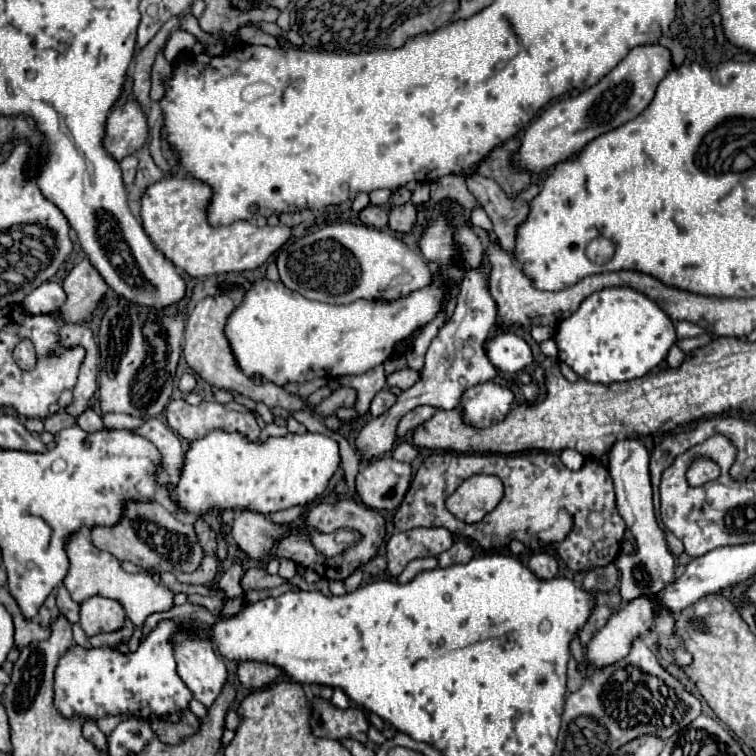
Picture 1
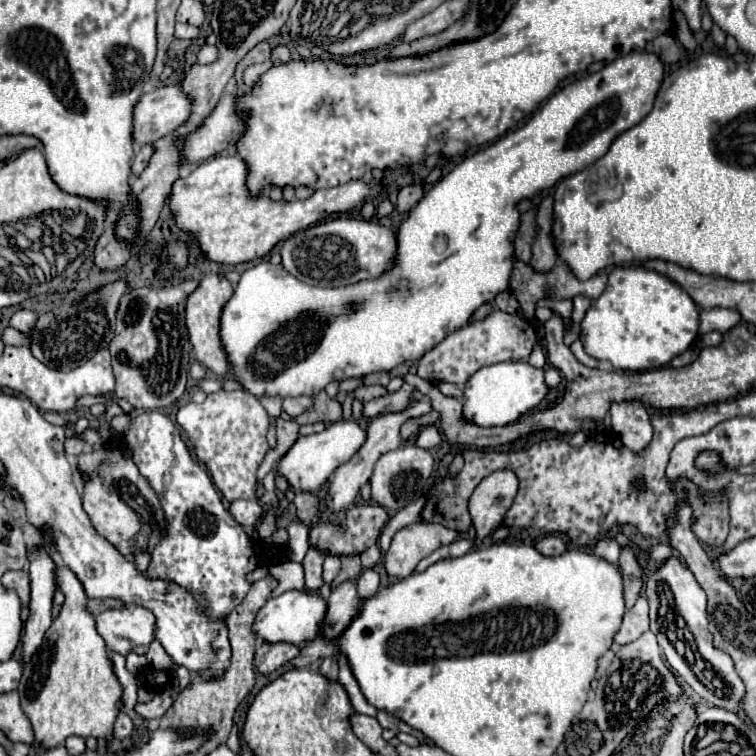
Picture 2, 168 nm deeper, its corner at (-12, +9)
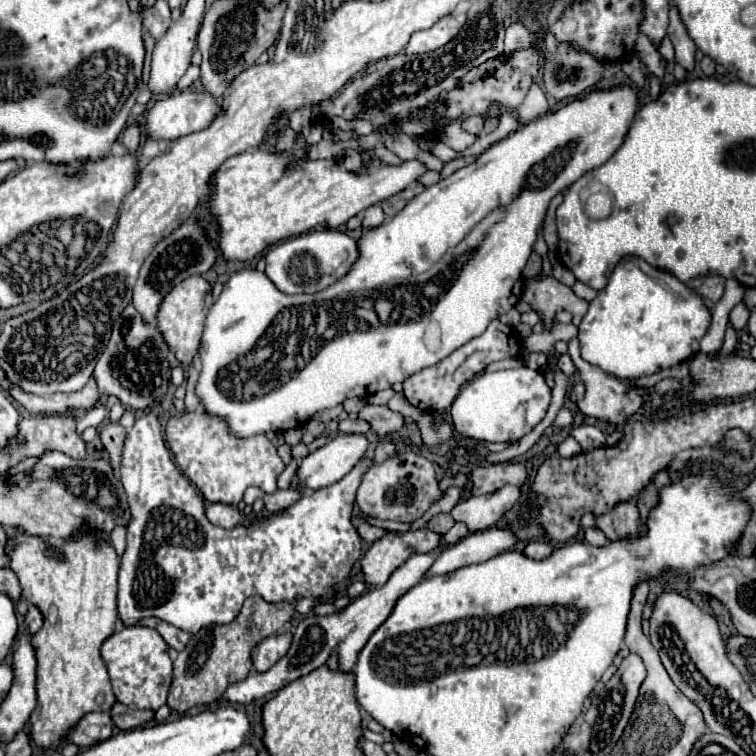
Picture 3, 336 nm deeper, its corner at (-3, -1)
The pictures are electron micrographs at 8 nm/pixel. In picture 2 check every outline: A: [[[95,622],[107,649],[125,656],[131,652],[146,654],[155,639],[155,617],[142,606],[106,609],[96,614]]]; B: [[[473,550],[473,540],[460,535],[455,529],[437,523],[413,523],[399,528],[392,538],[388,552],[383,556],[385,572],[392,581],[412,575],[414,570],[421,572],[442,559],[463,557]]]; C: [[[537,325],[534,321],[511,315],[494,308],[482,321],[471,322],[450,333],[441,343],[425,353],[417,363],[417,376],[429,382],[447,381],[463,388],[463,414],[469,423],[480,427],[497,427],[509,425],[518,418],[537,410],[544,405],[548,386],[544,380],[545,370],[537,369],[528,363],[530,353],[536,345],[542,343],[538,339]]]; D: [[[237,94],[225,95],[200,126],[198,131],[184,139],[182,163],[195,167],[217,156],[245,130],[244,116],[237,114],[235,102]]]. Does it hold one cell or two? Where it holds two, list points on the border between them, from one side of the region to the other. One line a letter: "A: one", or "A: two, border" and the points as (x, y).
A: one
B: two, border (460, 535), (448, 544), (438, 546), (432, 550), (417, 564), (416, 569)
C: two, border (527, 362), (525, 360), (503, 360), (487, 364), (476, 370), (467, 379), (463, 388)
D: one

